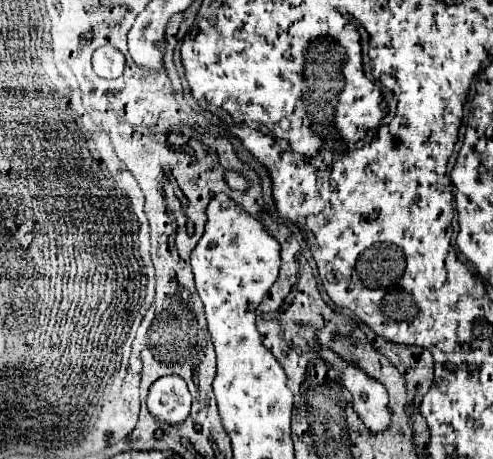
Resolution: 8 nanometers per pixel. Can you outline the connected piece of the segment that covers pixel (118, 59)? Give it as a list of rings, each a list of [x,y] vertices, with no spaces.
[[[99,47],[93,55],[93,71],[103,79],[117,79],[123,75],[125,57],[115,47]]]

